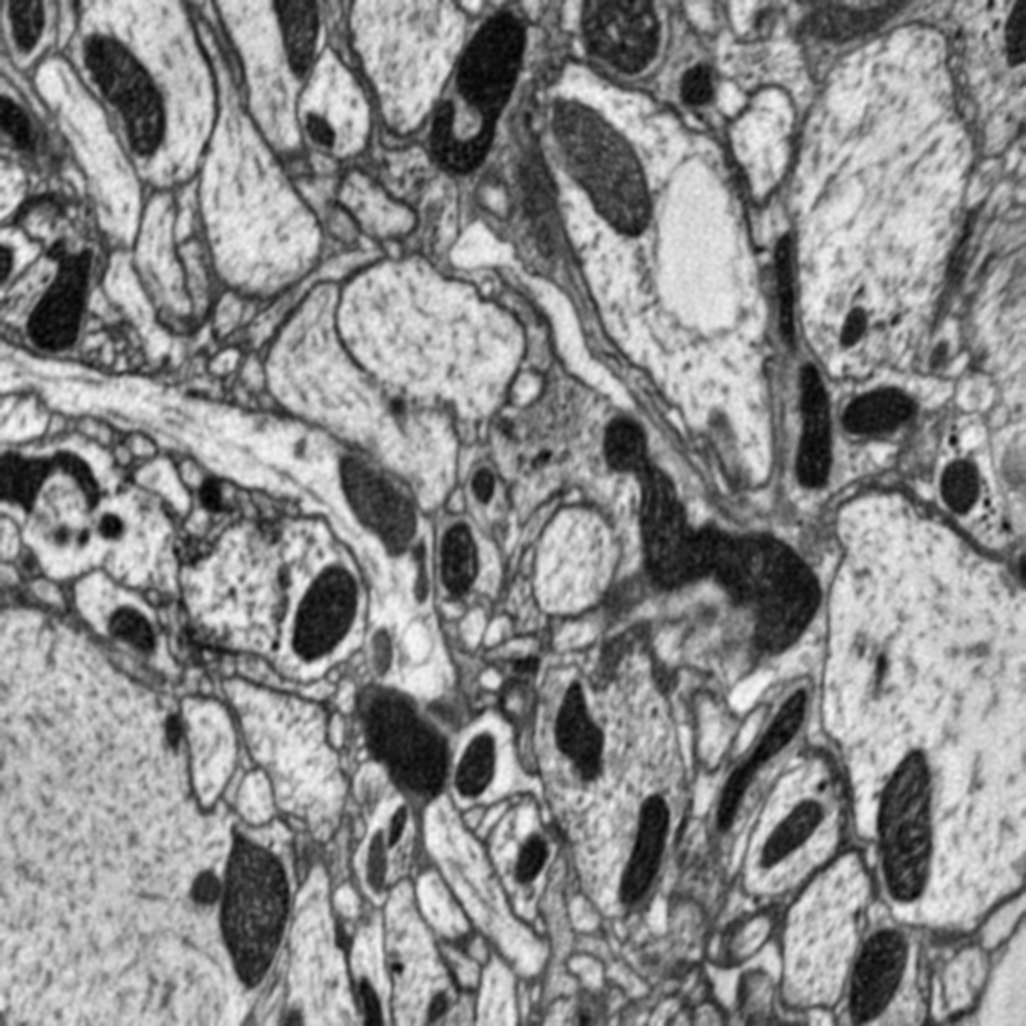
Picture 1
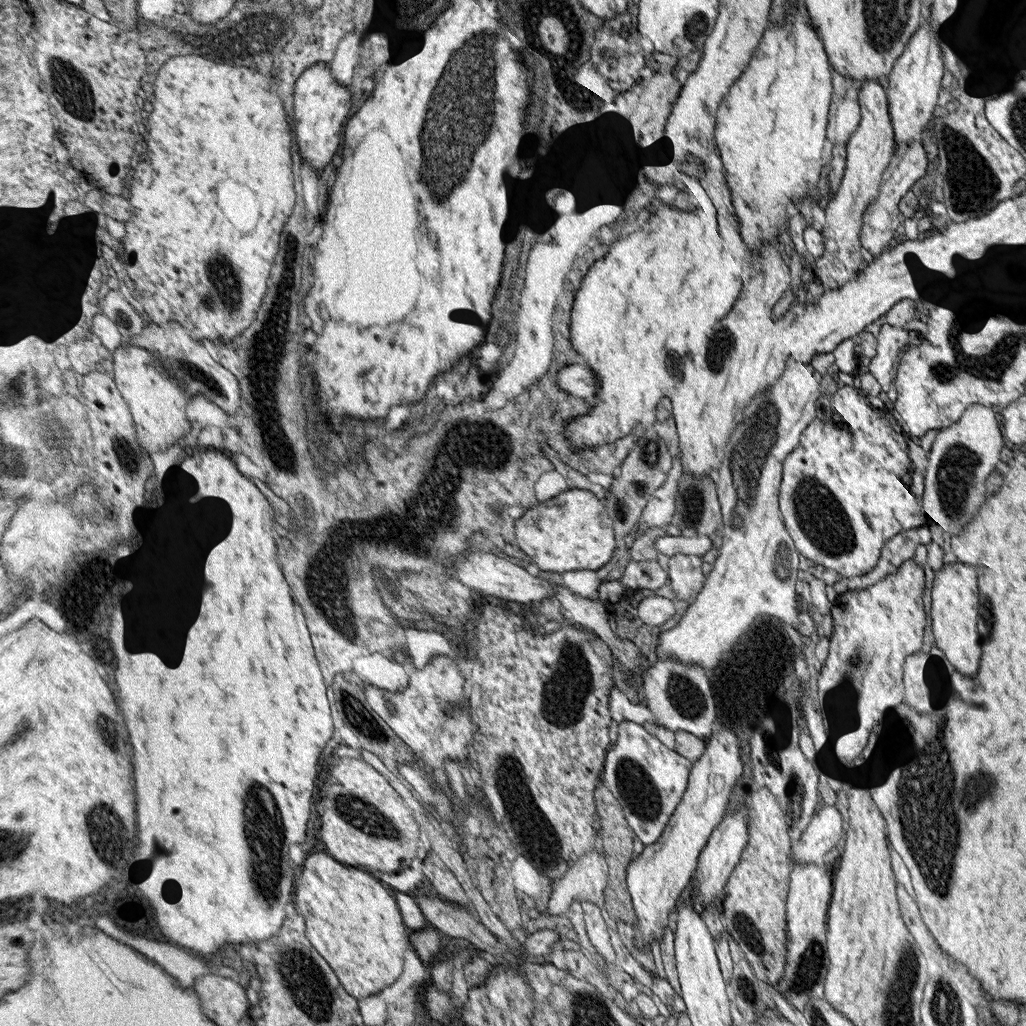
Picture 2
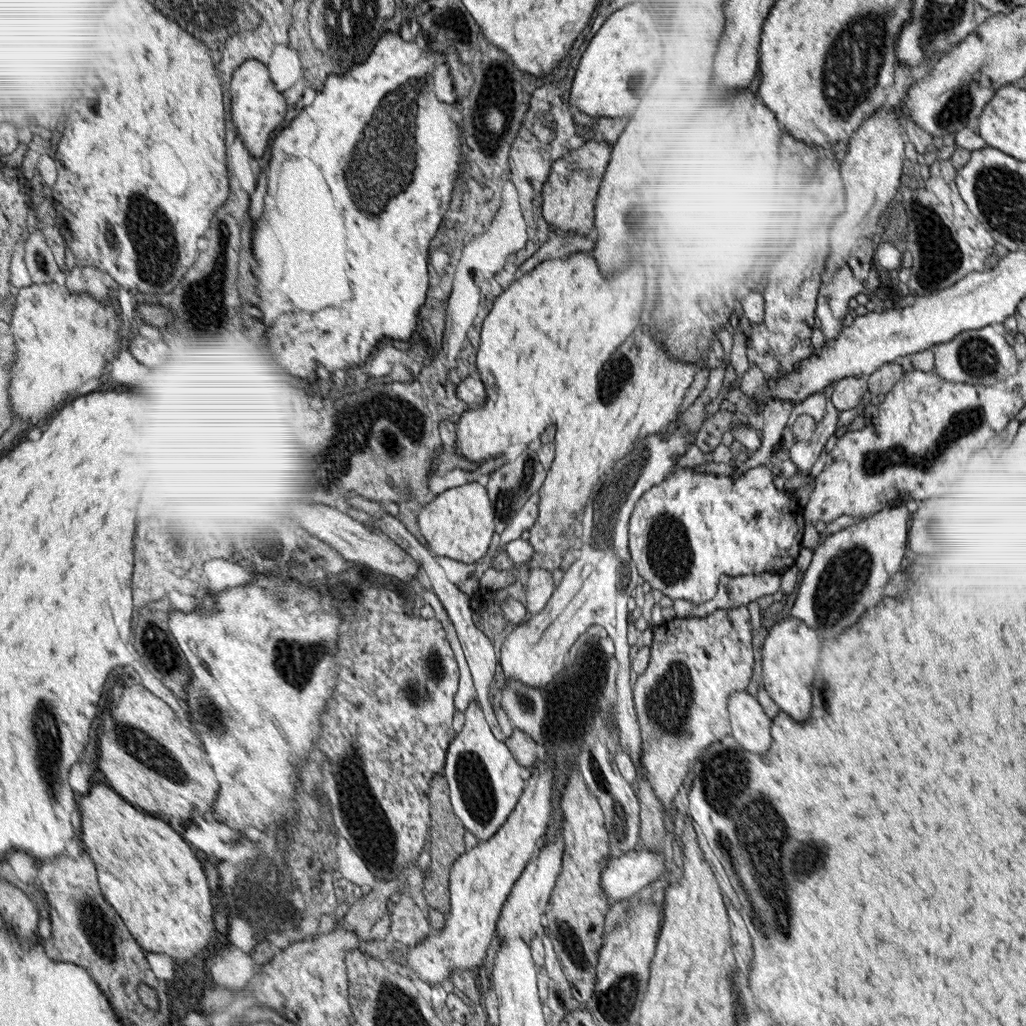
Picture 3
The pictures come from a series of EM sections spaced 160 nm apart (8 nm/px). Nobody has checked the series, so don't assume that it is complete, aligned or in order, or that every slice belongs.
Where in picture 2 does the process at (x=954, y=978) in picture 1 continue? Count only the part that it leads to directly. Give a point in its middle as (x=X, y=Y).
(x=225, y=1001)

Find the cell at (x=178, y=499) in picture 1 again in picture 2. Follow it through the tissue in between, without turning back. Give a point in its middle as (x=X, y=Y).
(x=891, y=339)

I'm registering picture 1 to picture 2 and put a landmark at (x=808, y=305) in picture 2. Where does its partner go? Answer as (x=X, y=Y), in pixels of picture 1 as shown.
(x=245, y=437)

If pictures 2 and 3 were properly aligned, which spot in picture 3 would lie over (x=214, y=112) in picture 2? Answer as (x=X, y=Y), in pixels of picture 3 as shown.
(x=143, y=59)

